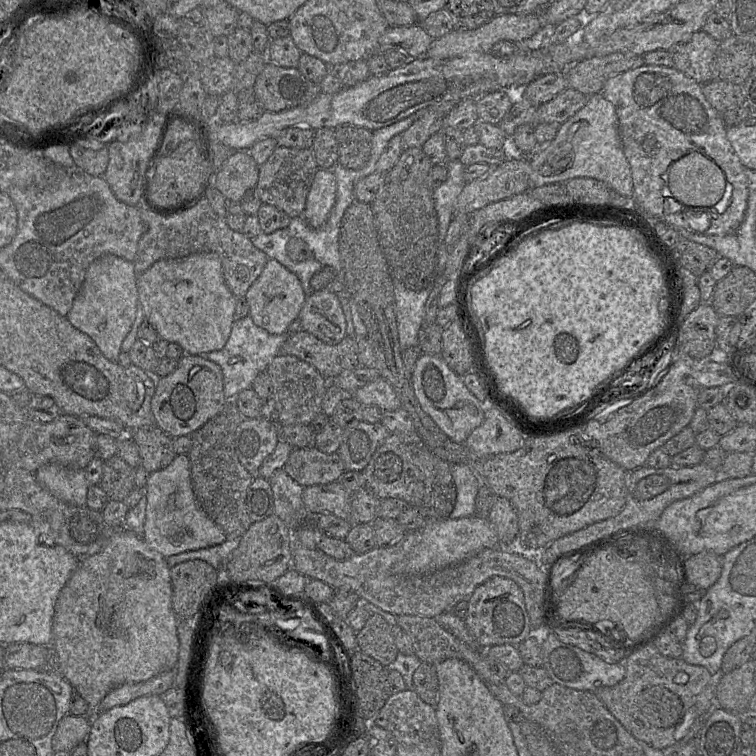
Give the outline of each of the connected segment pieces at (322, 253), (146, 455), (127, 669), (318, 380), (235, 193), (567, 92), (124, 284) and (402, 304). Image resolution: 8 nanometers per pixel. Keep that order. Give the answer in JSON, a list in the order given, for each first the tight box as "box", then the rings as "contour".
[{"box":[250,114,416,297],"contour":[[[411,114],[409,117],[397,123],[373,131],[370,158],[363,168],[351,170],[344,168],[338,163],[333,169],[328,169],[332,170],[336,177],[337,192],[335,205],[331,210],[328,220],[323,226],[315,229],[310,227],[303,217],[294,217],[291,218],[286,228],[276,230],[270,234],[261,233],[254,239],[250,239],[253,245],[263,251],[269,259],[277,260],[281,265],[298,277],[306,297],[314,292],[310,287],[311,278],[325,266],[332,267],[336,270],[339,281],[345,285],[344,271],[339,253],[339,232],[341,219],[345,210],[355,201],[354,185],[360,179],[375,173],[376,163],[390,140],[394,136],[408,130],[416,120],[415,115]]]},{"box":[126,425,176,473],"contour":[[[156,425],[129,430],[126,435],[136,443],[141,467],[148,473],[164,469],[176,456],[173,448],[174,438]]]},{"box":[52,528,179,752],"contour":[[[119,528],[109,539],[105,547],[98,553],[80,558],[79,565],[69,578],[65,586],[61,589],[54,607],[52,621],[52,648],[55,651],[55,658],[60,668],[60,674],[72,685],[74,691],[80,694],[88,703],[89,716],[76,716],[68,713],[59,722],[57,730],[52,739],[52,747],[55,752],[71,752],[77,745],[85,741],[91,730],[92,719],[99,712],[99,705],[102,699],[116,686],[125,683],[138,683],[146,681],[162,672],[175,670],[178,662],[179,639],[177,633],[178,619],[172,609],[172,585],[170,579],[170,568],[165,558],[156,550],[147,545],[142,537],[134,532]]]},{"box":[266,355,328,425],"contour":[[[277,355],[266,369],[272,385],[273,398],[278,412],[277,425],[309,425],[322,412],[322,400],[328,380],[313,366],[291,355]]]},{"box":[214,151,259,202],"contour":[[[233,151],[214,174],[214,186],[230,201],[240,202],[244,193],[256,186],[259,176],[259,165],[249,151]]]},{"box":[532,89,589,126],"contour":[[[565,89],[552,100],[537,106],[532,126],[548,123],[563,124],[585,106],[589,97],[575,89]]]},{"box":[67,254,139,361],"contour":[[[105,254],[87,268],[84,281],[73,301],[67,318],[81,332],[87,334],[101,353],[110,361],[117,361],[123,340],[136,319],[139,293],[134,262]]]},{"box":[394,279,429,350],"contour":[[[394,279],[395,313],[401,350],[417,346],[429,289],[414,291]]]}]

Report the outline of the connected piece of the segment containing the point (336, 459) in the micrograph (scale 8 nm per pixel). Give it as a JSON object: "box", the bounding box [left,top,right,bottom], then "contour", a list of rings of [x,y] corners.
{"box":[283,447,345,488],"contour":[[[316,447],[294,448],[283,469],[303,488],[337,481],[345,472],[339,455],[326,454]]]}

